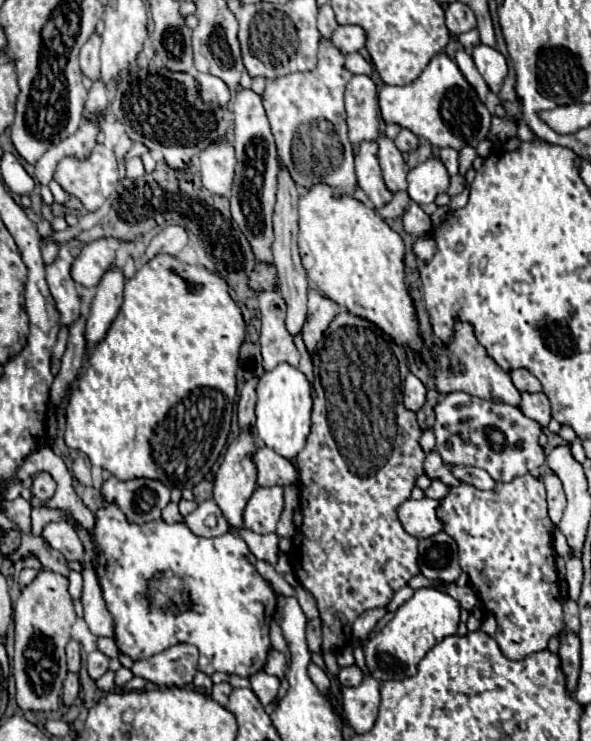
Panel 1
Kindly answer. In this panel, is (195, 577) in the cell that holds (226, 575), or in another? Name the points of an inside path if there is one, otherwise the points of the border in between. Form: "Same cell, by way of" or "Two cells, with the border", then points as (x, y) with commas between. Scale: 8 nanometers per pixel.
Same cell, by way of (211, 575)

